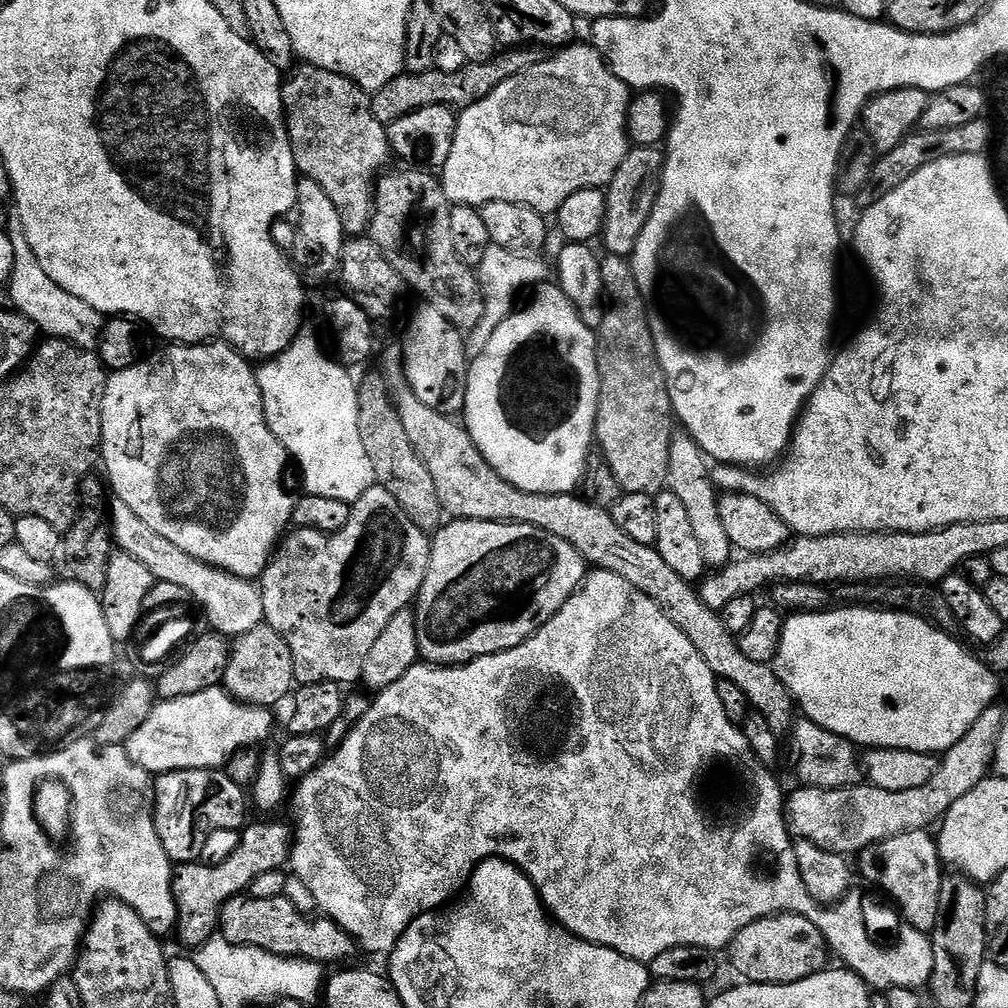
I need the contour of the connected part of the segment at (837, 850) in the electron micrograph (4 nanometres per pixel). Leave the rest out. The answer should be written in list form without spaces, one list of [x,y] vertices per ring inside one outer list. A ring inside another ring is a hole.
[[[1000,706],[986,709],[978,718],[978,722],[974,722],[974,726],[970,726],[970,730],[964,737],[939,757],[931,778],[922,786],[914,786],[914,790],[878,790],[873,784],[867,782],[834,790],[796,786],[796,789],[792,793],[789,791],[786,796],[786,819],[789,832],[793,837],[806,842],[814,842],[814,846],[818,846],[822,850],[830,850],[839,856],[852,858],[871,844],[880,844],[881,841],[894,838],[903,832],[928,830],[939,825],[950,810],[950,806],[954,806],[954,802],[958,802],[958,798],[970,794],[970,790],[974,790],[974,786],[978,786],[978,782],[985,780],[993,771],[996,746],[998,738],[1002,734],[1002,722],[1005,718],[1006,712],[1003,712]]]

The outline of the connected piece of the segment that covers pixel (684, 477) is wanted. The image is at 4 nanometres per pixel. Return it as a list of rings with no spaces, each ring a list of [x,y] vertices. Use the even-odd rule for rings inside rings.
[[[680,430],[673,435],[670,442],[670,466],[668,467],[667,487],[685,506],[686,515],[690,518],[694,535],[698,538],[698,546],[702,550],[702,558],[709,569],[724,567],[733,559],[734,549],[726,530],[722,530],[722,522],[716,513],[718,489],[714,479],[713,469],[708,469],[709,461],[698,442],[687,432]]]

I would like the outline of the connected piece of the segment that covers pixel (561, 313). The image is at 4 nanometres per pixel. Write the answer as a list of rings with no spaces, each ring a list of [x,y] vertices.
[[[558,286],[552,288],[541,287],[536,297],[525,306],[505,318],[500,326],[493,332],[493,337],[486,344],[482,356],[470,364],[468,370],[468,389],[466,390],[466,402],[462,413],[462,423],[468,429],[474,446],[486,458],[486,462],[510,486],[518,490],[526,490],[530,494],[562,494],[563,492],[575,493],[576,487],[581,487],[586,476],[588,457],[594,448],[596,435],[596,415],[598,414],[598,402],[600,401],[600,375],[598,374],[598,362],[596,361],[596,333],[589,328],[588,323],[578,314],[578,310],[566,298],[566,294]]]

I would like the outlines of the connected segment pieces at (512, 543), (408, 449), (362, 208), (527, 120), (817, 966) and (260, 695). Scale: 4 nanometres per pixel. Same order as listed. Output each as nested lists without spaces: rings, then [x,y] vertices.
[[[453,519],[448,523],[445,523],[431,537],[432,553],[426,570],[426,578],[422,582],[420,593],[416,595],[414,601],[418,650],[420,651],[420,660],[423,663],[434,664],[441,668],[455,668],[458,664],[469,664],[478,658],[486,658],[522,646],[522,642],[529,640],[539,628],[546,626],[546,622],[550,622],[550,618],[554,618],[554,614],[558,614],[558,610],[562,610],[562,606],[566,606],[568,599],[580,589],[584,582],[586,562],[582,558],[582,554],[578,554],[578,550],[574,550],[574,546],[570,546],[570,542],[562,542],[562,538],[558,538],[546,530],[538,530],[534,526],[526,526],[525,524],[503,524],[489,520]]]
[[[379,375],[376,376],[359,385],[358,402],[358,431],[362,433],[362,446],[366,446],[370,466],[374,466],[376,484],[394,494],[398,506],[402,506],[414,526],[429,534],[435,533],[441,527],[446,513],[440,504],[438,490],[434,490],[434,478],[430,478],[430,470],[426,470],[410,438],[406,438],[406,430],[402,430],[402,418],[398,418],[396,408],[392,405],[387,383]]]
[[[306,63],[293,67],[290,75],[280,93],[296,171],[326,190],[338,218],[342,218],[345,237],[365,235],[372,223],[374,185],[389,167],[388,128],[374,118],[369,93],[350,78]]]
[[[573,42],[541,64],[506,78],[498,90],[475,100],[456,117],[454,146],[442,166],[442,183],[449,205],[482,207],[486,202],[518,202],[536,212],[559,213],[570,194],[587,188],[607,189],[630,147],[628,101],[630,89],[609,70],[591,43]]]
[[[782,912],[779,916],[767,916],[746,926],[732,939],[732,943],[726,949],[726,955],[732,959],[733,970],[749,984],[802,982],[814,974],[825,971],[830,964],[828,944],[818,930],[818,926],[814,926],[814,922],[810,922],[806,918],[795,916],[793,912]]]
[[[262,623],[250,630],[250,634],[235,637],[230,666],[226,666],[223,682],[223,687],[235,700],[272,710],[278,702],[282,702],[282,698],[286,698],[286,694],[292,692],[295,684],[294,658],[278,630]]]

